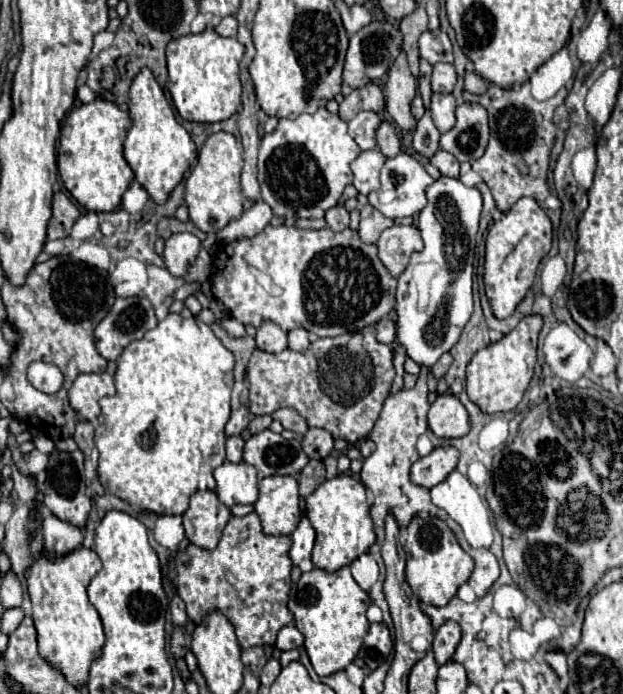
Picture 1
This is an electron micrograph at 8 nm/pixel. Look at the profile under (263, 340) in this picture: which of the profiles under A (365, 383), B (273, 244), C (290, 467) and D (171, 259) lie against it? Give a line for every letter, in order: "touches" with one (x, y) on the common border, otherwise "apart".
A: touches (271, 352)
B: touches (274, 323)
C: apart
D: apart

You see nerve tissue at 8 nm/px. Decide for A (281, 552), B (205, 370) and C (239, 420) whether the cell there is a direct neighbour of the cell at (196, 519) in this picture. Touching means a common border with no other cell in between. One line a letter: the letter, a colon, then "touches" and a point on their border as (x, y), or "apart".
A: touches (218, 540)
B: touches (192, 494)
C: apart

